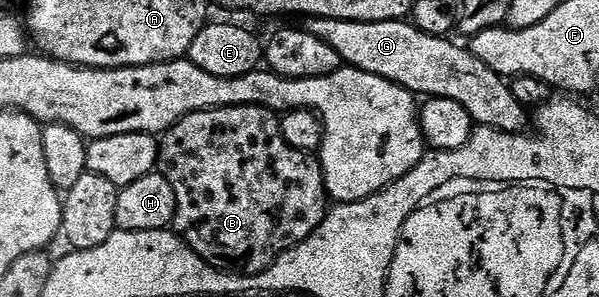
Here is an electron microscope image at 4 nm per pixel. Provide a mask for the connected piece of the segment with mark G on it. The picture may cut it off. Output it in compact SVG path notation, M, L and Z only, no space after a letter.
M307 18L305 29L317 36L317 40L325 40L325 44L329 44L329 48L333 48L333 52L337 52L348 67L381 76L404 86L416 96L457 100L457 104L469 112L472 123L506 134L517 134L528 129L528 107L517 100L508 79L477 60L466 45L458 46L450 42L450 37L429 35L407 20L354 22L336 18Z

